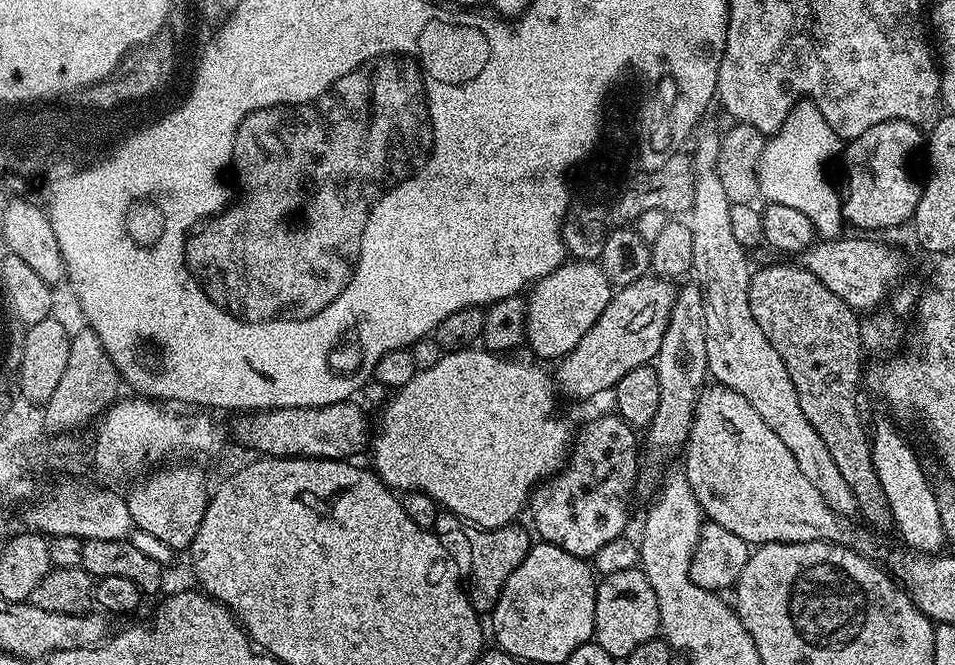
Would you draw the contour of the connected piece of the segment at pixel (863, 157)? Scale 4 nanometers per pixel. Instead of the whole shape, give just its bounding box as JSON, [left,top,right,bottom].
[842,120,922,234]

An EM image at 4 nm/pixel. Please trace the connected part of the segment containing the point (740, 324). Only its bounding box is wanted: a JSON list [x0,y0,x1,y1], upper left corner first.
[690,132,858,518]

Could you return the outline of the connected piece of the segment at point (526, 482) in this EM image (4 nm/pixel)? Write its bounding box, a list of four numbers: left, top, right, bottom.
[370,346,574,530]

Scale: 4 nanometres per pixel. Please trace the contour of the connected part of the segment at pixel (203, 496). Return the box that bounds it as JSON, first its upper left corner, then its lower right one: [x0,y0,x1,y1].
[126,462,210,550]

